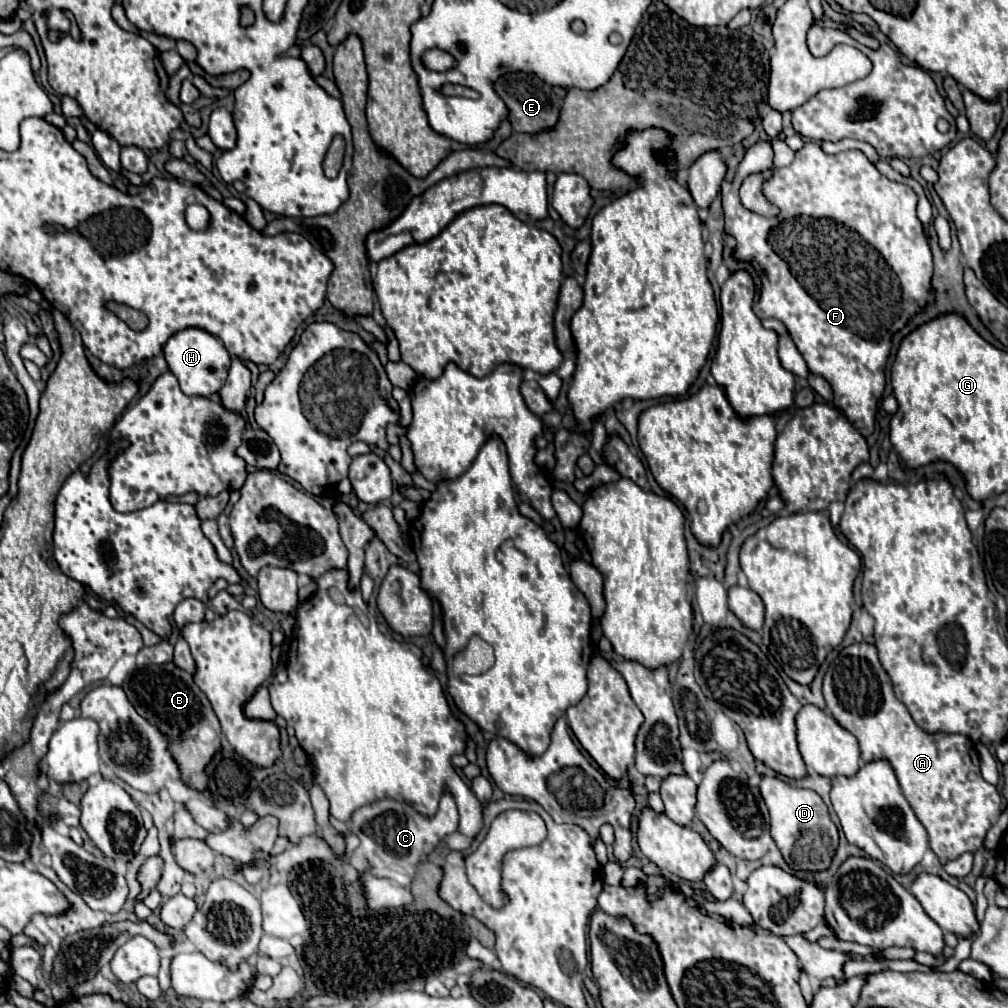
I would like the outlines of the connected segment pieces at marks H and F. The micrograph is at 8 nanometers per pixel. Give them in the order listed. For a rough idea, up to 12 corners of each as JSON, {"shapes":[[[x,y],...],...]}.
{"shapes":[[[200,327],[164,345],[186,395],[208,397],[226,383],[230,353]],[[808,141],[742,207],[760,319],[864,437],[892,333],[932,297],[916,193]]]}

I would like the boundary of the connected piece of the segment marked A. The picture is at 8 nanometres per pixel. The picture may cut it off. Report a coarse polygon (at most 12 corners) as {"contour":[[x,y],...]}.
{"contour":[[874,645],[824,675],[864,761],[890,761],[940,863],[1002,811],[962,733],[926,733]]}

